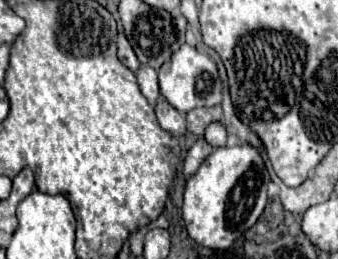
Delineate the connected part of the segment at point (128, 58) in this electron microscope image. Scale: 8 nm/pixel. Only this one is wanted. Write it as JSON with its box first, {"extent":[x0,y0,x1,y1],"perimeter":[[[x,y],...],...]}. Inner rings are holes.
{"extent":[119,32,139,72],"perimeter":[[[119,32],[119,60],[129,68],[129,70],[133,70],[133,72],[137,72],[139,70],[139,60],[137,60],[137,56],[135,56],[135,52],[133,52],[133,48],[131,48],[131,44],[129,44],[129,40],[125,38],[125,34],[123,32]]]}

